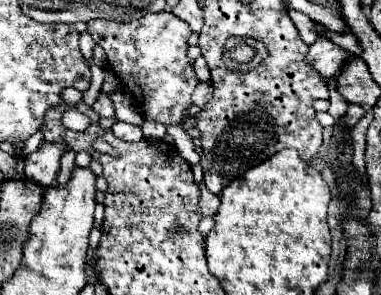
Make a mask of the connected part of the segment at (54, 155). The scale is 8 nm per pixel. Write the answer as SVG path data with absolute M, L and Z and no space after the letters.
M45 141L35 153L25 157L25 177L31 177L43 187L55 183L65 149L65 141Z

